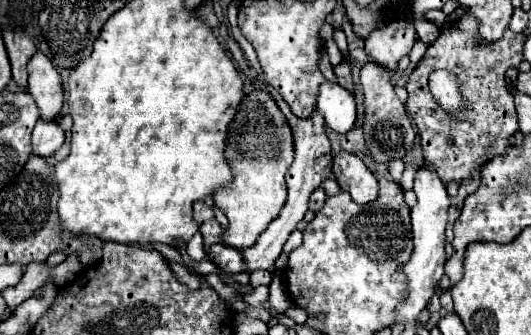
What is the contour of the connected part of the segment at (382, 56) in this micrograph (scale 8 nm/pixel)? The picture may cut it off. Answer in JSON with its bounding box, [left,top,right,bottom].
[365,16,417,74]

